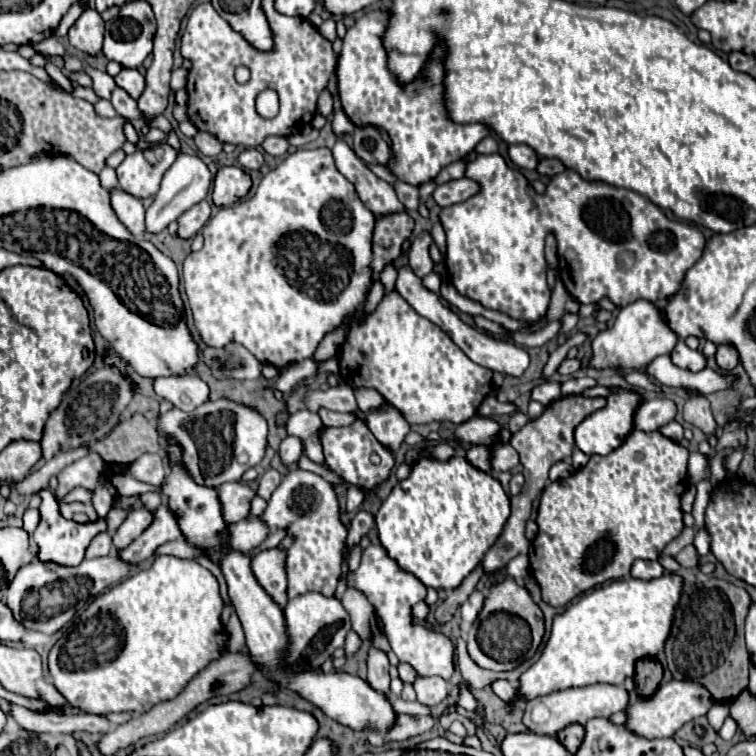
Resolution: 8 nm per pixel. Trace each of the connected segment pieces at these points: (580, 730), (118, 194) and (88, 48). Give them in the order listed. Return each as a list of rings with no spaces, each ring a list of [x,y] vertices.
[[[570,724],[570,726],[562,728],[562,732],[558,732],[556,738],[562,742],[562,746],[568,752],[574,754],[580,748],[582,740],[584,740],[584,726],[582,724]]]
[[[112,190],[112,208],[118,216],[118,220],[136,236],[144,236],[144,206],[138,198],[122,192],[122,190]]]
[[[86,8],[82,16],[74,22],[74,26],[68,30],[70,44],[90,56],[102,50],[102,38],[104,38],[104,20],[92,8]]]

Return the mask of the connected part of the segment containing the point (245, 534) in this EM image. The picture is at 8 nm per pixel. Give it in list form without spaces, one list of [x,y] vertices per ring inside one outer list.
[[[248,516],[238,524],[230,524],[228,534],[230,534],[228,546],[232,550],[248,552],[252,548],[258,548],[266,540],[266,536],[270,534],[270,528],[260,516]]]

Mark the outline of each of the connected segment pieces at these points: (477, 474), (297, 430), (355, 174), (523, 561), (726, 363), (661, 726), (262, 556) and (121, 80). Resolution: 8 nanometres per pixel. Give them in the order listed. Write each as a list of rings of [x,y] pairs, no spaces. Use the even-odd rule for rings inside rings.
[[[424,456],[412,464],[406,480],[390,492],[376,514],[378,540],[388,556],[404,570],[414,574],[422,584],[430,588],[452,590],[482,562],[486,550],[498,540],[506,520],[510,516],[510,500],[500,482],[478,468],[474,468],[464,456],[452,456],[446,462]]]
[[[300,410],[290,416],[285,430],[287,435],[293,435],[301,440],[306,440],[323,426],[318,413]]]
[[[338,138],[332,148],[336,168],[356,186],[356,192],[362,200],[362,204],[376,216],[388,216],[394,212],[402,212],[402,202],[398,200],[394,188],[374,176],[368,166],[354,154],[354,150],[348,146],[346,140]]]
[[[518,554],[516,558],[512,558],[506,568],[504,568],[504,575],[512,576],[512,578],[524,578],[528,574],[528,556],[526,554]]]
[[[720,344],[718,346],[718,352],[716,352],[716,362],[722,370],[734,370],[736,364],[738,364],[740,356],[738,356],[738,350],[732,346],[732,344]]]
[[[672,680],[668,684],[660,684],[652,698],[640,698],[632,706],[628,706],[624,726],[630,732],[634,732],[636,736],[642,736],[648,740],[670,738],[686,722],[690,722],[698,716],[704,716],[710,710],[710,706],[712,706],[712,696],[710,696],[710,692],[706,692],[706,688],[702,688],[700,684],[694,684],[694,682]]]
[[[262,550],[252,560],[252,570],[260,586],[272,596],[274,602],[286,606],[286,550]]]
[[[122,68],[122,72],[118,76],[114,76],[116,84],[120,88],[124,88],[134,100],[140,98],[140,94],[144,92],[144,76],[138,70],[132,68]]]

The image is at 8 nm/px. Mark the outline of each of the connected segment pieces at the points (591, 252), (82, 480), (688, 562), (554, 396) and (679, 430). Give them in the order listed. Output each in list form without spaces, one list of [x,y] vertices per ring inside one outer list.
[[[478,154],[476,160],[472,160],[467,163],[465,176],[475,180],[480,184],[480,190],[478,190],[478,196],[472,196],[470,200],[464,200],[462,204],[452,204],[448,208],[442,208],[440,210],[440,222],[442,222],[442,228],[446,232],[446,246],[448,246],[448,252],[446,252],[446,270],[448,270],[448,278],[450,282],[456,286],[456,290],[470,298],[470,300],[480,300],[482,306],[490,308],[490,310],[496,310],[501,313],[507,314],[510,318],[540,318],[546,314],[548,310],[548,302],[550,302],[550,288],[546,284],[546,260],[544,260],[544,238],[548,234],[554,234],[556,236],[556,242],[558,242],[558,252],[562,252],[560,258],[560,278],[566,286],[566,290],[570,292],[570,296],[575,298],[580,304],[594,304],[594,302],[600,302],[602,298],[608,298],[612,300],[616,306],[626,306],[634,300],[650,300],[650,302],[664,302],[668,298],[672,298],[678,288],[682,286],[682,280],[684,280],[684,274],[700,260],[702,252],[704,252],[704,234],[696,228],[696,226],[688,226],[684,222],[678,222],[678,220],[668,220],[662,210],[654,204],[650,204],[650,200],[646,200],[644,196],[632,192],[632,190],[624,190],[624,188],[616,188],[616,186],[610,186],[606,182],[590,182],[590,180],[582,180],[578,176],[578,172],[574,170],[564,170],[562,174],[554,176],[550,180],[550,188],[546,188],[544,194],[538,194],[528,182],[526,178],[522,176],[520,170],[512,170],[506,160],[500,156],[500,154]]]
[[[96,452],[86,454],[84,458],[68,464],[60,474],[58,474],[58,490],[56,496],[64,496],[66,492],[70,492],[76,486],[88,488],[88,490],[96,490],[98,486],[102,486],[100,482],[104,482],[104,472],[106,464],[102,464],[102,456],[98,456]]]
[[[690,544],[690,546],[682,548],[682,550],[676,554],[676,562],[678,562],[682,568],[696,568],[696,564],[698,564],[698,556],[696,556],[694,546]]]
[[[542,382],[540,386],[536,386],[532,390],[532,400],[538,400],[544,406],[548,406],[554,400],[558,400],[560,396],[562,396],[562,392],[560,392],[560,384],[558,382]]]
[[[672,420],[672,422],[666,424],[666,426],[662,426],[660,432],[662,432],[664,436],[676,440],[676,442],[680,442],[680,440],[684,439],[684,429],[678,422],[676,422],[676,420]]]

